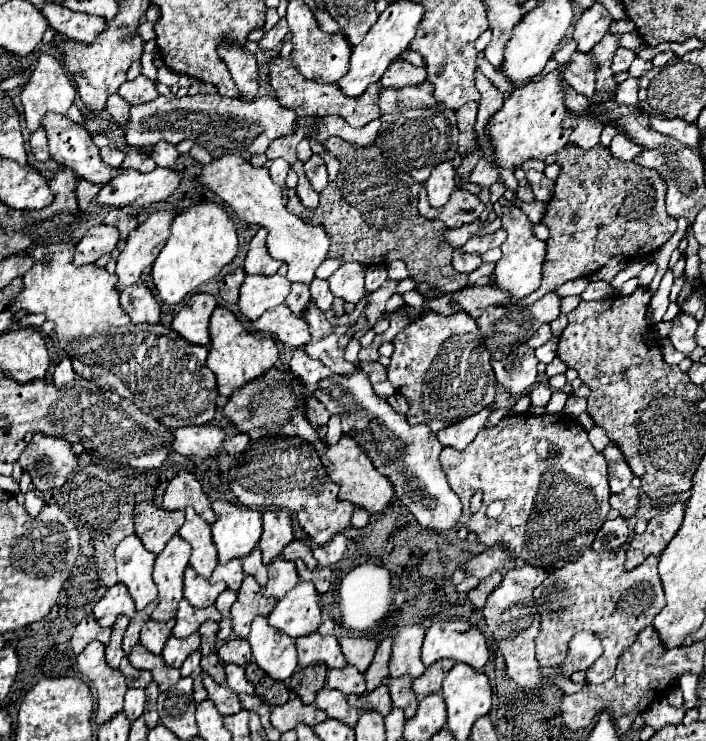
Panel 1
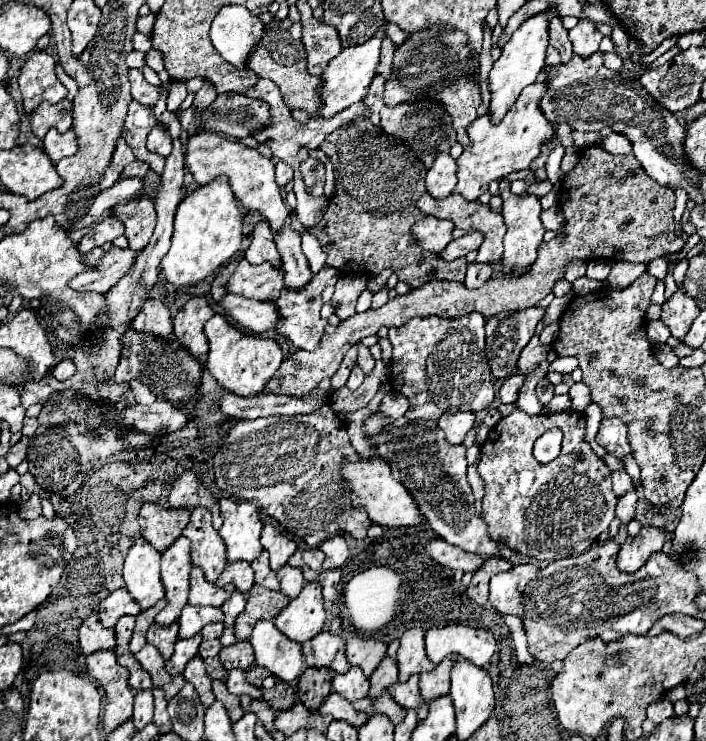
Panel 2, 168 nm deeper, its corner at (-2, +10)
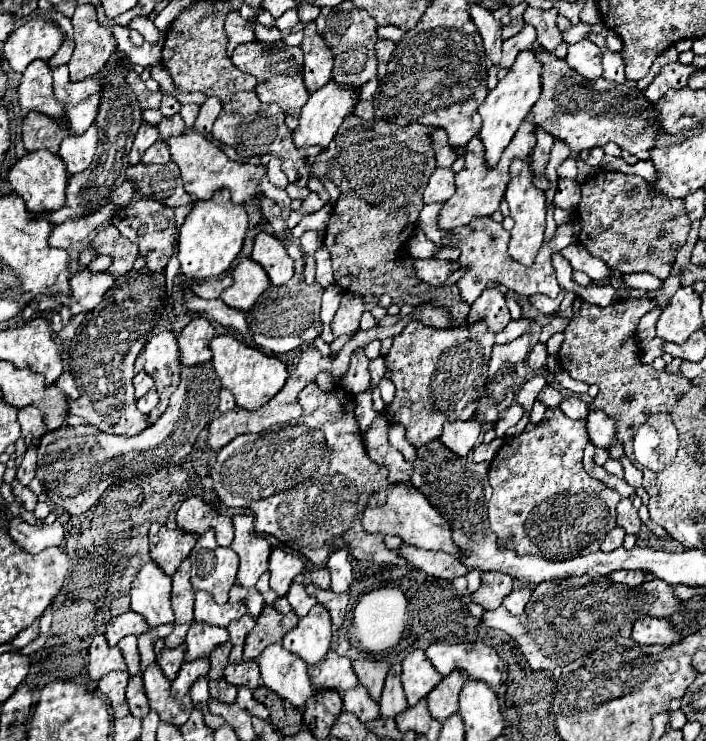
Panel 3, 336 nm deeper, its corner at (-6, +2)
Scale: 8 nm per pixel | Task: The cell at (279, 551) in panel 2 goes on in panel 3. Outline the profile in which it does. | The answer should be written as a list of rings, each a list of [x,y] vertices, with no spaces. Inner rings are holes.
[[[273,548],[271,558],[269,558],[269,572],[271,572],[271,588],[279,594],[285,596],[289,586],[293,584],[293,578],[305,570],[303,562],[293,556],[283,552],[281,548]]]

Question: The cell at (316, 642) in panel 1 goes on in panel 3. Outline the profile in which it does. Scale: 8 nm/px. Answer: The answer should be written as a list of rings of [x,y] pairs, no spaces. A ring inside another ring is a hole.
[[[329,650],[321,662],[311,664],[307,672],[315,688],[335,688],[341,692],[359,684],[351,668],[351,660],[347,656],[339,656],[335,650]]]

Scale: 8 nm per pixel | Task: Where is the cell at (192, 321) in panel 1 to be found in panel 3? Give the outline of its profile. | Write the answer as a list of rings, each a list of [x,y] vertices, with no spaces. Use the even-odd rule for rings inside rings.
[[[199,316],[191,320],[177,336],[179,350],[181,350],[181,358],[179,358],[181,364],[195,366],[195,364],[209,362],[213,356],[209,350],[209,342],[213,336],[215,336],[215,330],[207,318]]]

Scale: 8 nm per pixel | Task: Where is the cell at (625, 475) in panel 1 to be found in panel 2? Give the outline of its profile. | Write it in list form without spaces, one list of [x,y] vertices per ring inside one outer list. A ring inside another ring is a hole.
[[[603,418],[595,440],[609,454],[615,454],[619,460],[623,460],[623,456],[631,452],[631,446],[627,440],[627,426],[619,418]]]

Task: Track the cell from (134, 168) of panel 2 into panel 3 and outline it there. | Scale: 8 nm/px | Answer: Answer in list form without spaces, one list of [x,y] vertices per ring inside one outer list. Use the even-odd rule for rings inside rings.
[[[125,180],[125,182],[123,182],[123,184],[113,192],[111,202],[113,202],[113,204],[117,204],[117,206],[127,206],[135,192],[137,192],[137,190],[135,190],[135,186],[131,184],[131,180]]]

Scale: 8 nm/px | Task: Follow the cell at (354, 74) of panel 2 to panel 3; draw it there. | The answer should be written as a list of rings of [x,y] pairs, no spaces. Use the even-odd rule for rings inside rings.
[[[329,80],[321,90],[313,92],[309,96],[307,104],[303,106],[301,116],[299,116],[299,128],[293,130],[295,146],[317,144],[317,146],[327,148],[327,144],[333,140],[333,136],[339,130],[339,126],[343,124],[343,120],[355,112],[357,102],[359,102],[359,88],[355,88],[351,84],[337,84],[335,80]]]

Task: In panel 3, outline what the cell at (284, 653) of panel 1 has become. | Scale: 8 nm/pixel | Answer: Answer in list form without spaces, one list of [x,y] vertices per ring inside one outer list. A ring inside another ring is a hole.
[[[275,642],[263,650],[257,664],[261,668],[263,686],[277,692],[299,710],[305,706],[307,698],[313,694],[311,680],[307,678],[307,662],[285,650],[281,642]]]

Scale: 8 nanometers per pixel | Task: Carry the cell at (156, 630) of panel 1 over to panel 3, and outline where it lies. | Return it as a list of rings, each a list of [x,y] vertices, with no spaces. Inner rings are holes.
[[[159,640],[155,644],[155,656],[157,656],[157,664],[161,666],[161,670],[165,672],[165,676],[169,680],[175,678],[179,666],[183,664],[183,656],[185,656],[185,644],[177,646],[177,648],[165,648],[163,640]]]

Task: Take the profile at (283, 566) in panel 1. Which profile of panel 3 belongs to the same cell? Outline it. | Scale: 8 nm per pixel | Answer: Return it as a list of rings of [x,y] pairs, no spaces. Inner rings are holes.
[[[293,584],[291,588],[289,588],[289,592],[287,592],[287,600],[289,600],[289,604],[293,606],[293,612],[301,618],[301,616],[305,616],[311,608],[313,608],[313,604],[315,604],[315,598],[311,598],[307,592],[305,592],[305,586],[303,584]]]

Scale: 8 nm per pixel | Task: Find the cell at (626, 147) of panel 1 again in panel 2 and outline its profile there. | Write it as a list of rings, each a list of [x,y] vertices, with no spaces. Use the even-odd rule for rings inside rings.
[[[611,132],[609,136],[603,138],[601,146],[611,154],[631,154],[631,142],[623,134]]]

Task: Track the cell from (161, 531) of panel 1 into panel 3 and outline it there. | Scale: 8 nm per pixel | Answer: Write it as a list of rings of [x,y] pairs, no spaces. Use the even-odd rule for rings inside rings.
[[[153,524],[149,528],[151,558],[163,568],[167,576],[173,576],[179,564],[189,556],[195,540],[197,536],[193,532],[185,532],[179,528],[171,530],[165,524]]]

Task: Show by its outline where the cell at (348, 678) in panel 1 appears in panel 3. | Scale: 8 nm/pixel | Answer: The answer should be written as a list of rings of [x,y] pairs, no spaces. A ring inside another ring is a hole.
[[[363,686],[345,690],[343,708],[347,712],[353,712],[357,718],[361,718],[361,722],[367,722],[367,720],[373,720],[379,716],[379,704],[367,694],[367,690]]]

